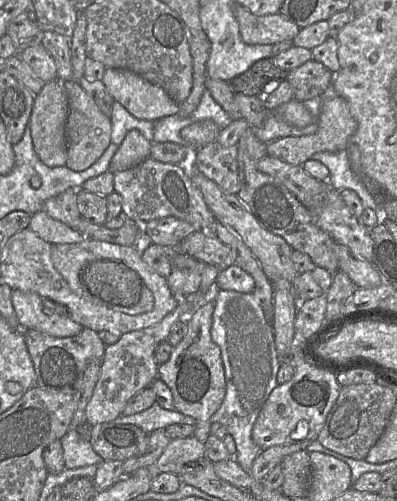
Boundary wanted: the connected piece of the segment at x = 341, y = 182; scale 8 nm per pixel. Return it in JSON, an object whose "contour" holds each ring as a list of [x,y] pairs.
{"contour":[[[347,149],[334,153],[316,153],[310,159],[321,162],[329,169],[328,184],[331,188],[337,191],[353,190],[358,194],[365,208],[378,209],[378,200],[353,173]]]}

